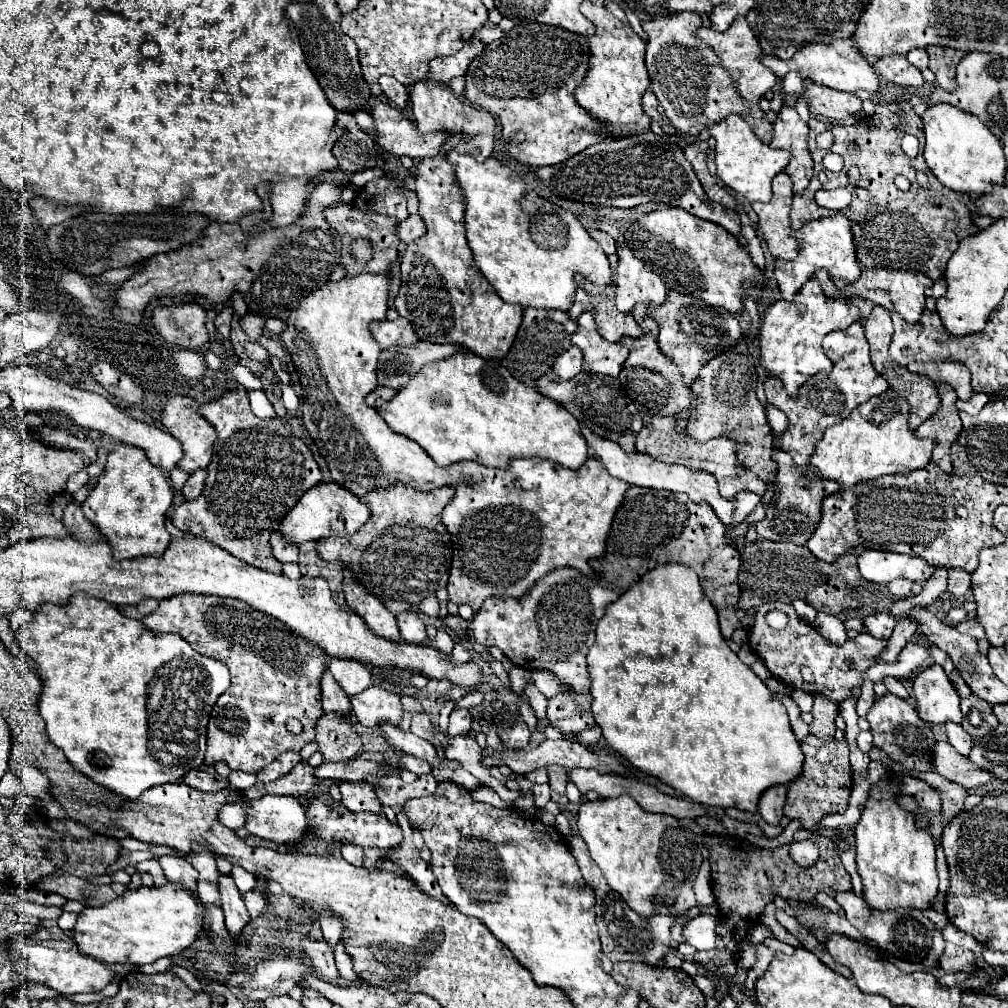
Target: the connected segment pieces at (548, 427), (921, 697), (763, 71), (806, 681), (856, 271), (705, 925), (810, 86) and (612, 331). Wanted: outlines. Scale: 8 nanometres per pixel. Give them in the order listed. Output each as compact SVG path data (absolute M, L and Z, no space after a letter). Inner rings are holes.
M458 352L450 358L430 362L406 386L402 386L392 400L384 402L376 410L394 432L418 442L418 446L422 446L438 466L474 460L484 466L506 468L506 464L516 456L540 456L560 462L566 468L578 468L588 458L588 448L580 426L562 404L512 378L512 374L498 360L482 358L472 352Z
M932 664L924 672L920 672L914 678L912 690L920 718L934 724L962 720L960 696L942 666Z
M738 16L728 30L718 32L714 28L698 28L698 38L702 38L702 42L706 42L710 48L714 48L718 52L718 56L722 58L722 64L728 68L730 76L734 78L734 82L738 82L738 92L750 100L750 102L758 102L764 92L768 92L770 88L776 86L778 76L768 70L768 66L762 66L762 46L758 42L758 36L752 32L752 28L748 26L748 20L744 16Z
M772 602L756 608L756 622L750 630L748 640L752 650L758 654L758 658L764 660L772 676L786 682L792 688L800 688L810 694L826 694L834 702L846 700L850 696L850 690L854 686L860 686L864 670L874 664L870 662L870 658L876 658L878 650L882 650L882 646L886 644L886 640L878 640L872 634L862 632L856 638L846 640L844 644L838 646L826 640L822 634L818 634L818 630L812 624L802 620L792 604L784 604L784 602ZM772 608L780 608L790 616L790 624L784 630L772 630L768 626L766 614ZM848 662L852 662L854 666L848 666Z
M830 216L830 218L822 218L822 220L812 220L806 222L796 234L794 238L800 240L800 252L794 260L776 260L776 282L780 286L782 298L784 300L792 300L794 294L800 290L800 286L814 276L814 272L818 268L826 268L830 272L830 276L834 278L834 282L838 284L838 280L842 284L850 284L854 280L860 278L860 266L858 266L858 258L856 258L856 248L854 248L854 234L852 234L852 222L842 216ZM792 290L792 292L786 292Z
M696 916L684 926L684 938L696 950L714 950L716 948L716 926L718 918L714 916Z
M806 80L806 94L810 96L810 112L828 118L848 118L862 110L862 100L852 92L838 92L828 86Z
M576 274L576 284L580 288L586 288L588 294L592 294L594 310L596 310L596 324L598 332L608 342L618 342L622 336L642 336L644 330L634 320L630 312L618 312L614 306L616 298L616 284L608 284L604 288L594 286L590 280L586 280L582 274Z

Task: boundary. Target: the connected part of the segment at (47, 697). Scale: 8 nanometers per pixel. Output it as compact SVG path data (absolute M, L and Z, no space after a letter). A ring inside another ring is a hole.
M78 592L78 594L74 594L74 598L70 600L68 606L40 606L34 612L34 618L16 632L16 642L18 642L20 650L28 658L32 658L40 668L40 678L44 682L44 688L42 688L38 708L40 708L40 716L46 722L46 732L52 738L50 742L54 742L58 748L64 750L66 758L70 760L70 764L74 768L78 768L78 772L86 774L94 782L106 786L108 790L112 790L120 796L136 800L144 790L158 786L158 784L166 784L166 782L178 782L188 770L192 770L194 766L200 766L204 762L206 726L208 726L210 710L212 710L214 702L218 700L218 696L228 690L230 672L228 672L228 666L222 664L220 660L214 660L214 658L208 658L208 656L202 656L200 652L196 652L180 634L152 632L140 620L126 618L114 604L110 604L102 598L92 598L92 596L84 596L84 592Z

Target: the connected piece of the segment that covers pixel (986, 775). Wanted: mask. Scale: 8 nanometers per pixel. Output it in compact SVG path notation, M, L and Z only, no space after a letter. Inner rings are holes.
M936 742L934 754L930 758L930 766L942 778L956 782L968 790L988 784L994 778L990 772L978 770L978 766L974 766L966 756L958 754L954 746L950 746L950 742Z

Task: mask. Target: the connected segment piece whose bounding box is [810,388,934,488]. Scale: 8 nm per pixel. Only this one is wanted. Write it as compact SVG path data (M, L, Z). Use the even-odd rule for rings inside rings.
M888 388L884 394L874 396L852 410L840 424L830 426L818 442L810 464L818 468L822 478L836 480L842 488L880 478L884 474L908 474L916 468L924 468L930 462L934 440L916 438L914 430L908 426L908 412L908 400L898 396L894 388Z

